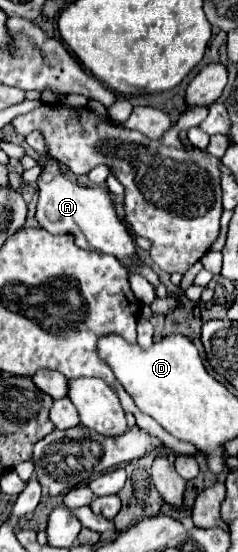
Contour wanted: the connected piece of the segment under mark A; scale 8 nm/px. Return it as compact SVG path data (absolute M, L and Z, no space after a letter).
M31 132L25 136L27 144L41 156L39 166L43 172L37 178L39 202L37 202L37 222L51 234L73 234L75 244L83 250L95 250L115 256L123 266L135 266L137 248L131 242L123 222L115 214L111 192L103 186L79 186L65 178L59 162L47 154L47 142L41 132Z

